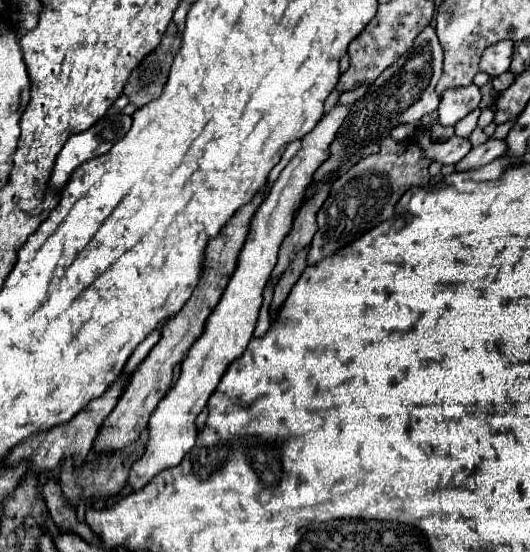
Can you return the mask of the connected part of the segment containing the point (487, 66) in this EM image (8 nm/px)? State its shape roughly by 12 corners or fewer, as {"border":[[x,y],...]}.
{"border":[[512,40],[486,48],[480,70],[492,78],[508,70]]}

